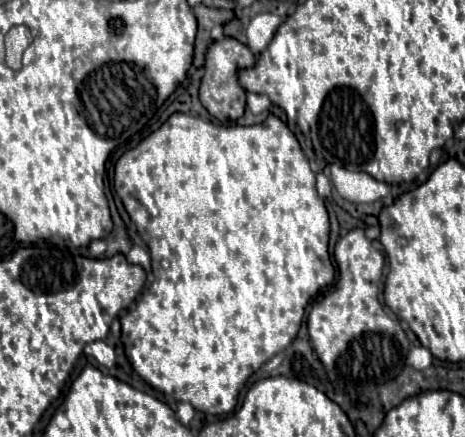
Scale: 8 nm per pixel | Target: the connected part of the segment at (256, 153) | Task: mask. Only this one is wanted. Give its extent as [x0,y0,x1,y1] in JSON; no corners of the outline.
[113,113,333,415]

